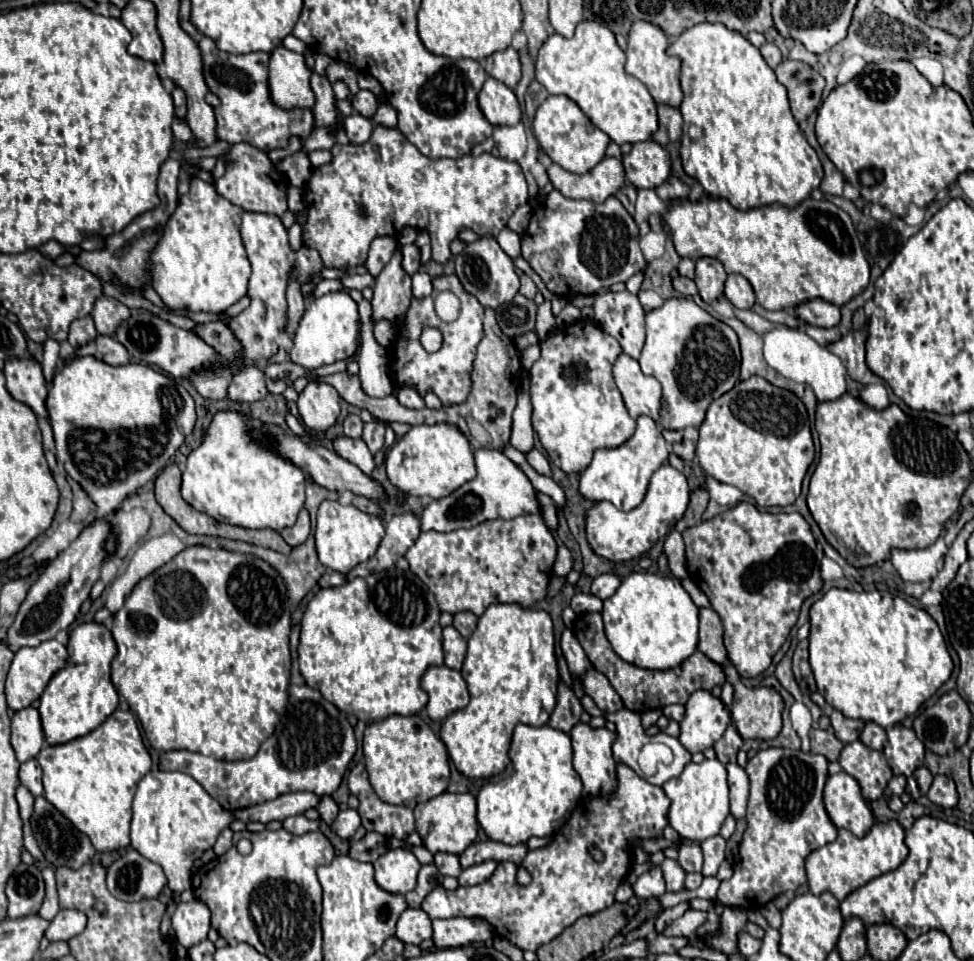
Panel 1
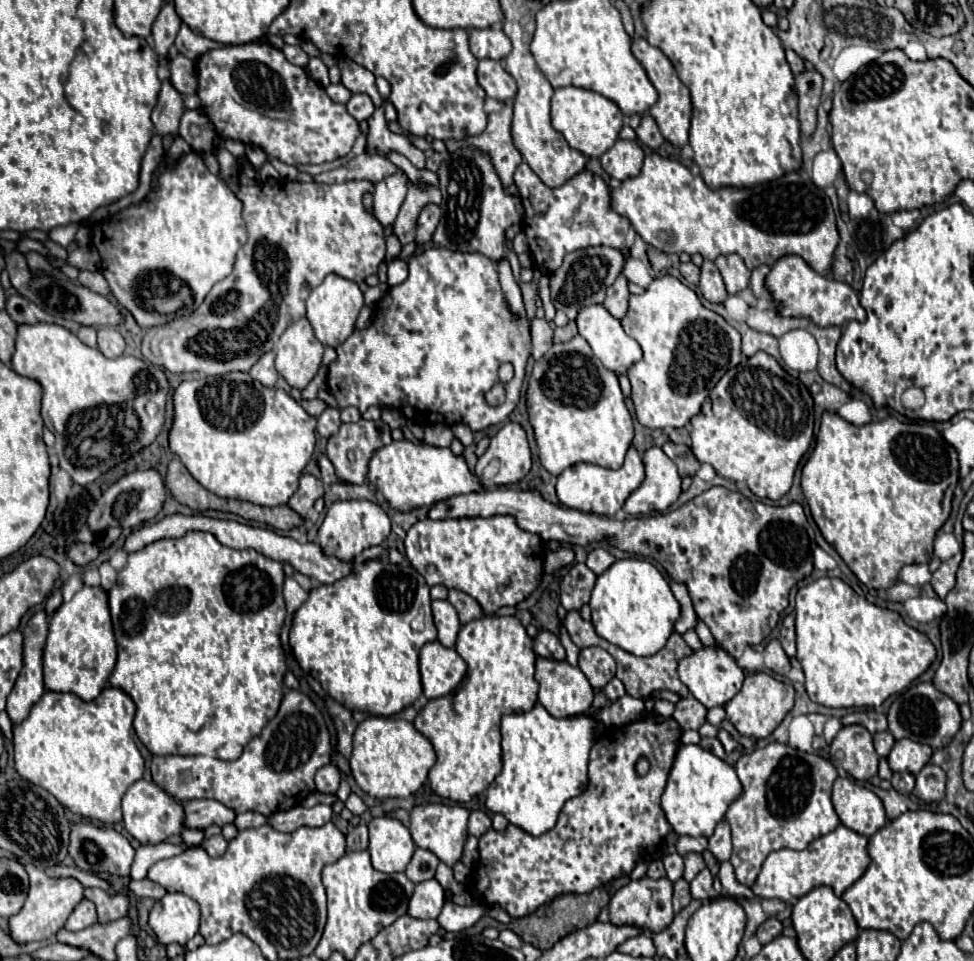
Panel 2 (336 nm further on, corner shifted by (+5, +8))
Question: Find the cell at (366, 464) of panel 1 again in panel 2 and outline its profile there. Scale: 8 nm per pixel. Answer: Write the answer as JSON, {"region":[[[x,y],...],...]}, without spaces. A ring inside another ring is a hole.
{"region":[[[325,408],[323,414],[317,418],[317,432],[323,438],[329,438],[329,436],[337,434],[339,426],[341,426],[341,420],[339,420],[339,410],[337,408]]]}

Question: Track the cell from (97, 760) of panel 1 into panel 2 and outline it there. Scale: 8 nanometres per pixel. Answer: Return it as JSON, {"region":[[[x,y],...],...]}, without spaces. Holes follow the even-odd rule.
{"region":[[[113,686],[103,688],[103,692],[95,700],[91,700],[91,702],[85,702],[85,700],[81,700],[75,694],[69,694],[69,692],[63,694],[63,692],[51,692],[51,690],[47,690],[41,696],[41,700],[37,704],[33,704],[29,716],[21,724],[13,724],[13,758],[15,758],[15,770],[25,780],[29,780],[29,782],[45,788],[49,794],[53,794],[71,812],[75,812],[75,814],[79,814],[83,818],[89,818],[89,820],[103,822],[103,824],[117,824],[117,822],[121,822],[121,798],[123,798],[123,794],[127,792],[127,788],[133,782],[141,780],[143,768],[145,768],[143,766],[143,756],[139,754],[139,750],[137,750],[135,742],[133,742],[133,716],[135,716],[135,704],[133,704],[131,696],[127,692],[123,692],[123,690],[119,690],[119,688],[113,688]]]}

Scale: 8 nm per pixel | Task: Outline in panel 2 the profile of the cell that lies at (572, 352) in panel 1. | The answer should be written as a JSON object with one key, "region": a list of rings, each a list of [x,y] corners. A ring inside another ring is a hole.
{"region":[[[585,338],[553,344],[541,362],[535,362],[529,390],[529,420],[535,430],[539,460],[551,474],[561,474],[577,462],[589,462],[617,470],[633,440],[633,420],[617,376],[591,352]]]}

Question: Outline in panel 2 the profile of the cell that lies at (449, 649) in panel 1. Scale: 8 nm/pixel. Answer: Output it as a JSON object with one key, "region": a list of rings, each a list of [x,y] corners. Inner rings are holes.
{"region":[[[433,600],[431,610],[433,610],[435,626],[437,626],[437,632],[439,632],[437,640],[443,646],[455,646],[457,634],[461,630],[461,622],[457,618],[457,612],[453,610],[453,606],[447,600]]]}

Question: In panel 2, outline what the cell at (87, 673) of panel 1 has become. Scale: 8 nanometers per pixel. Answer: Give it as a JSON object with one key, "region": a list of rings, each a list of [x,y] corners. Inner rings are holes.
{"region":[[[83,586],[69,602],[63,602],[49,622],[47,646],[43,652],[45,688],[53,692],[73,692],[81,700],[93,700],[107,686],[117,660],[109,600],[101,586]]]}

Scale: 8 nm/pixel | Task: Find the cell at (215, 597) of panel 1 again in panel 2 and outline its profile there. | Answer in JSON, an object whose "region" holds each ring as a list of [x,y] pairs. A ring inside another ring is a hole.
{"region":[[[191,531],[177,540],[157,540],[145,546],[139,552],[127,556],[125,568],[119,572],[115,586],[109,590],[109,608],[113,618],[113,630],[117,638],[117,656],[113,674],[109,678],[111,686],[123,688],[135,702],[137,714],[133,720],[133,728],[137,738],[147,746],[151,754],[179,754],[179,756],[193,756],[193,754],[211,754],[221,760],[237,760],[243,748],[249,744],[251,738],[259,736],[265,724],[275,716],[285,692],[283,679],[288,671],[287,658],[281,648],[281,626],[285,621],[285,602],[283,602],[283,564],[269,560],[255,550],[231,550],[217,542],[217,538],[209,532]]]}

